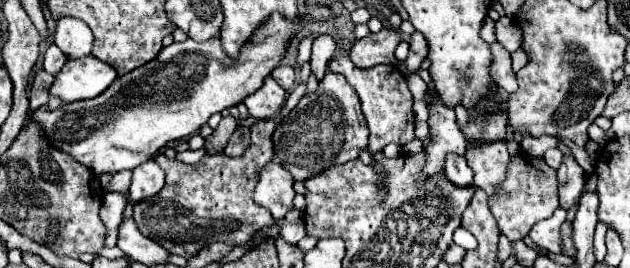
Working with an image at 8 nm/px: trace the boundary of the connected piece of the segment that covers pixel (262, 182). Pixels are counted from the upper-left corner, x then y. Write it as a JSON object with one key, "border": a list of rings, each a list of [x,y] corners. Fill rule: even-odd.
{"border":[[[277,160],[267,162],[257,174],[253,200],[267,208],[275,220],[281,220],[293,208],[293,198],[295,190],[291,174]]]}

